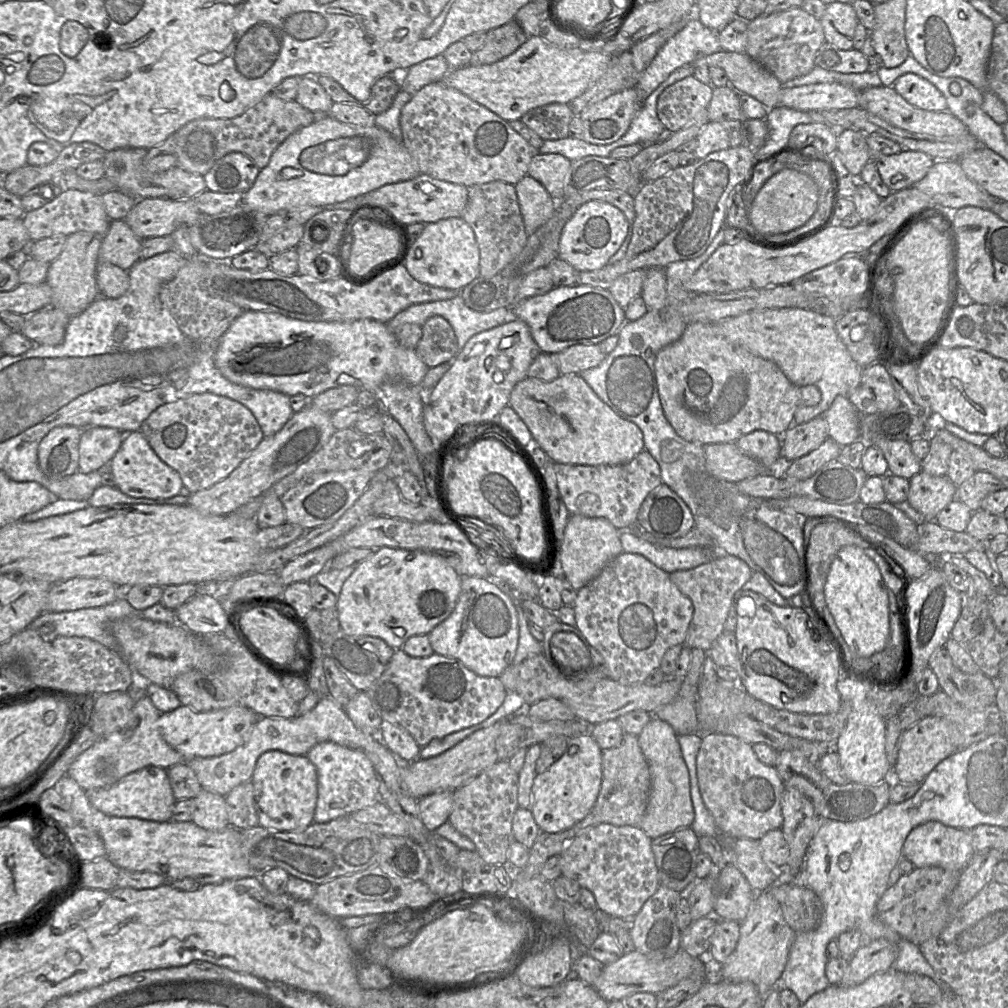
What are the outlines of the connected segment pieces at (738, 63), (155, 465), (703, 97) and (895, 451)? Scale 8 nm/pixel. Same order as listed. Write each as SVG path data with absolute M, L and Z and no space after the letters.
M719 51L693 63L695 68L702 65L722 68L732 88L756 98L768 110L779 105L782 83L745 52Z
M141 431L126 433L109 467L116 488L134 498L168 499L184 491L179 473L157 456Z
M693 75L677 81L658 98L659 120L671 132L685 128L700 111L708 108L713 90L712 85L700 82Z
M878 440L868 444L873 444L883 452L888 463L888 473L910 479L922 471L922 461L913 454L910 442Z

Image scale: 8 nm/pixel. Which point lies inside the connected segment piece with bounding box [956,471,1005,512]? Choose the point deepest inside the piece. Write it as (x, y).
(972, 491)

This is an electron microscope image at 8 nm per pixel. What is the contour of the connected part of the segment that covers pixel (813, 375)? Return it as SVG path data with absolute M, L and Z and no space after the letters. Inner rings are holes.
M775 308L743 313L714 324L720 325L730 342L775 363L794 385L815 385L820 390L820 402L797 409L792 425L821 416L837 396L848 397L861 382L863 368L851 357L836 332L836 320L830 316L800 308Z

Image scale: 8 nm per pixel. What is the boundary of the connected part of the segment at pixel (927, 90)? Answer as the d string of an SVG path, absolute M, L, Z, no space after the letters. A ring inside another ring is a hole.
M913 74L901 75L892 86L911 105L928 111L946 111L944 95L928 80Z

